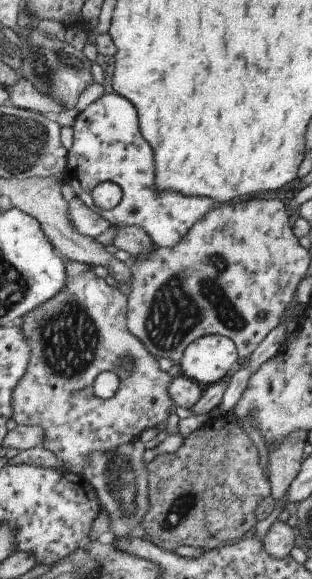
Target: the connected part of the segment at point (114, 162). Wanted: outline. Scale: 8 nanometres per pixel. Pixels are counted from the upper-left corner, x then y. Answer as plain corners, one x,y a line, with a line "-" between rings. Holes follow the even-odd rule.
112,92
103,94
78,116
72,125
72,145
68,150
66,167
63,171
63,181
72,187
75,197
79,198
83,205
93,210
97,215
103,217
115,228
126,228
137,226
148,233
154,247
171,247
175,245
187,230
194,224
195,220
202,218
213,205
207,197
184,196
182,193
174,192
172,189
156,188
154,184
154,159
150,145
139,133
138,121
134,105
121,97
118,93
-
103,181
115,183
121,189
120,201
112,209
102,210
93,204
91,200
91,189

